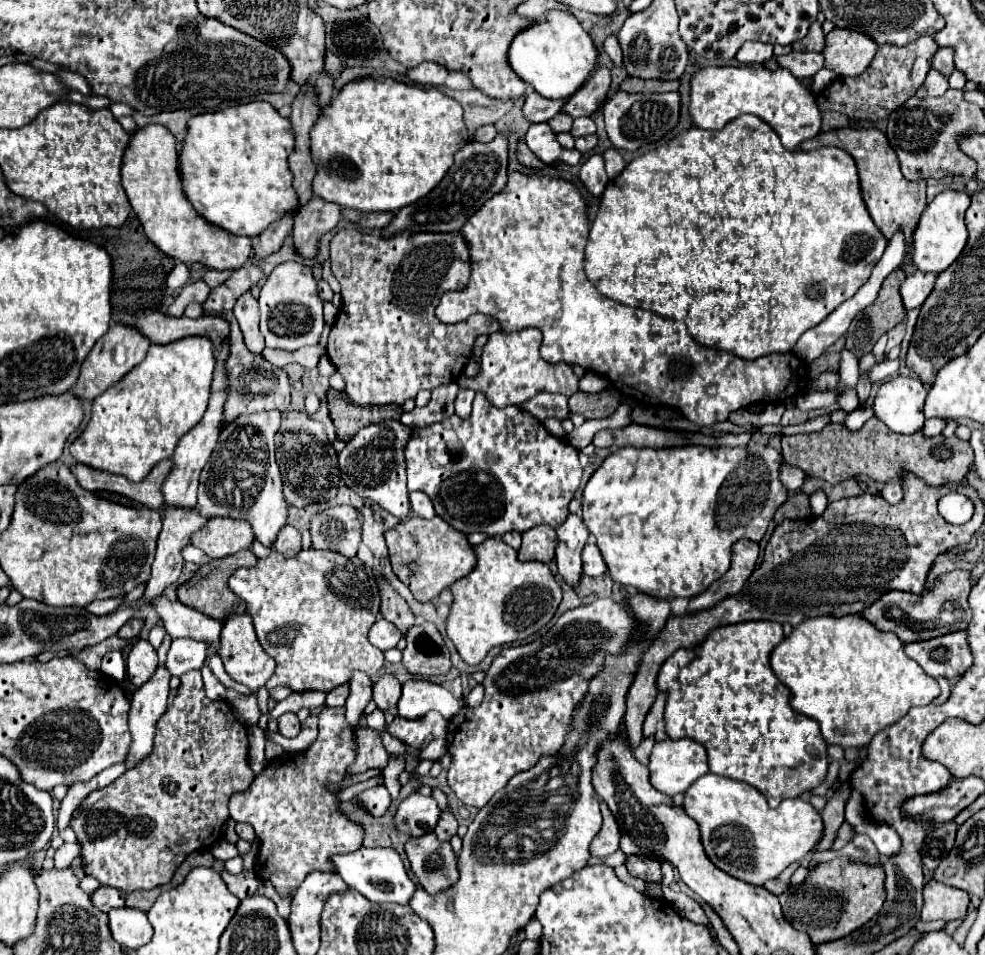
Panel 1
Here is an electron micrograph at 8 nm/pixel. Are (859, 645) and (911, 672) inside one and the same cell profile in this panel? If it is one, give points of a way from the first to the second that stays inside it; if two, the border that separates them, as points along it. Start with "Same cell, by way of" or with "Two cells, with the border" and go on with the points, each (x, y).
Same cell, by way of (901, 665)

